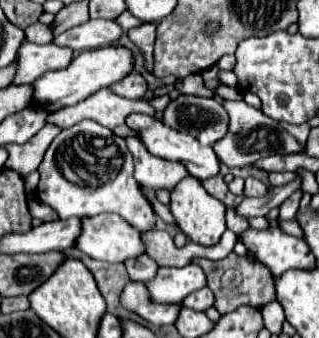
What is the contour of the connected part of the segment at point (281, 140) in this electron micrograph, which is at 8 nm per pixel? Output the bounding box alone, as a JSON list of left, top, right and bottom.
[213,100,303,168]

